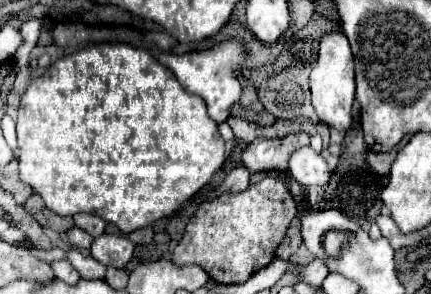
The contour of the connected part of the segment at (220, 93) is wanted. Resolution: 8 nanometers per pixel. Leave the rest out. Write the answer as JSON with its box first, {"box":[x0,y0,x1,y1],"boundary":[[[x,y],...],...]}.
{"box":[155,38,247,124],"boundary":[[[235,38],[225,40],[219,46],[215,46],[211,50],[205,50],[205,52],[187,52],[187,54],[181,54],[181,56],[155,52],[155,56],[175,72],[179,82],[189,92],[193,92],[193,94],[197,94],[197,96],[201,96],[205,100],[207,114],[217,124],[221,124],[221,122],[225,122],[229,118],[231,106],[235,102],[239,102],[239,96],[241,96],[241,84],[235,78],[235,74],[245,66],[245,60],[247,60],[247,54],[243,52],[243,46],[241,46],[239,40],[235,40]]]}

